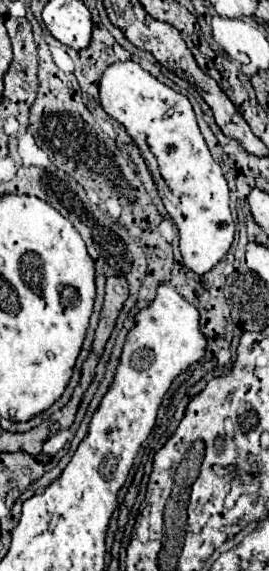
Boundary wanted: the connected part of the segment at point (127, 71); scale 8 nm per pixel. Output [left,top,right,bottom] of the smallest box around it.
[99,61,233,275]

